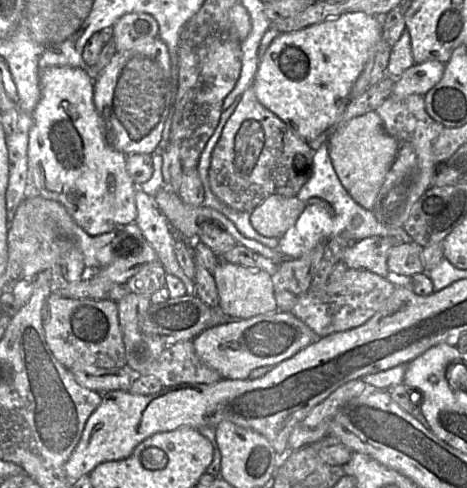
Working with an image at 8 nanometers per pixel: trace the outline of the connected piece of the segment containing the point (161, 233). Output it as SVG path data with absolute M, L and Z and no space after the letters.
M137 189L135 193L137 216L135 223L140 228L144 239L155 250L159 262L167 274L179 278L187 293L194 293L194 281L181 269L175 255L176 233L160 211L154 197Z

